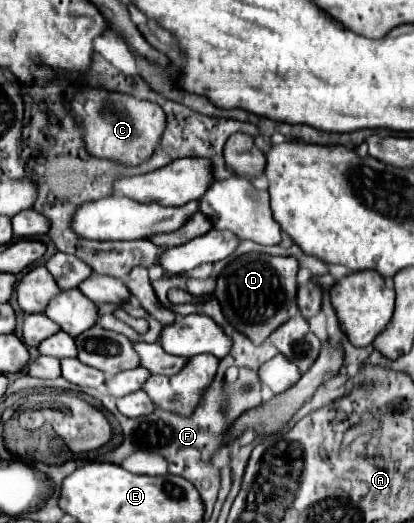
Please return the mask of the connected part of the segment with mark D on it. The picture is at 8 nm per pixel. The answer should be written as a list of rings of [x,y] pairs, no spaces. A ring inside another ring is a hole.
[[[248,252],[234,258],[216,278],[214,296],[222,306],[224,318],[254,344],[262,344],[282,322],[298,314],[296,306],[296,258]]]

